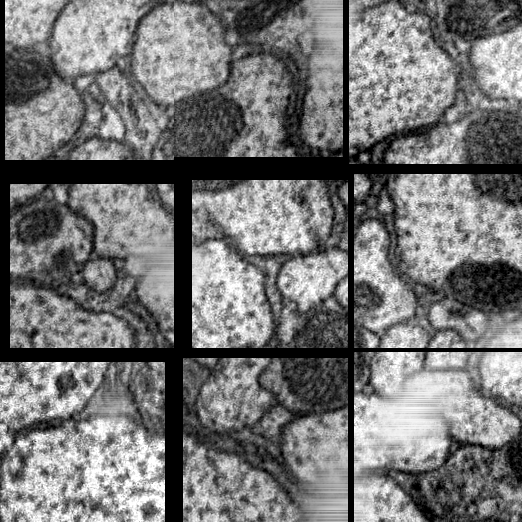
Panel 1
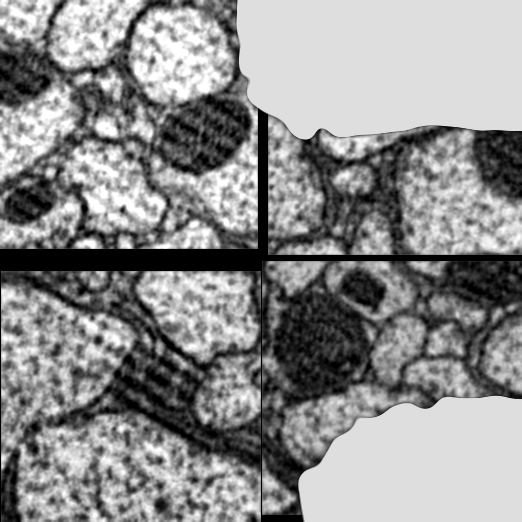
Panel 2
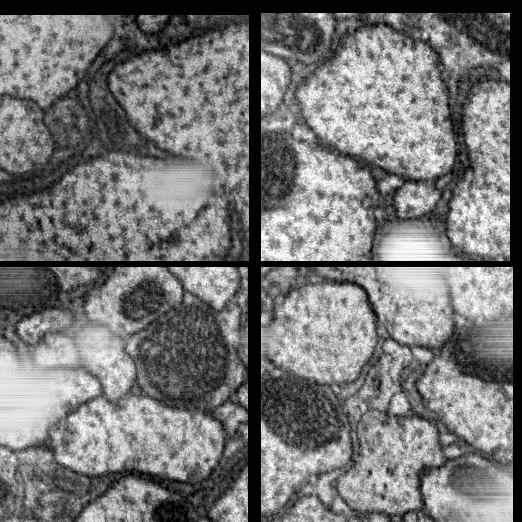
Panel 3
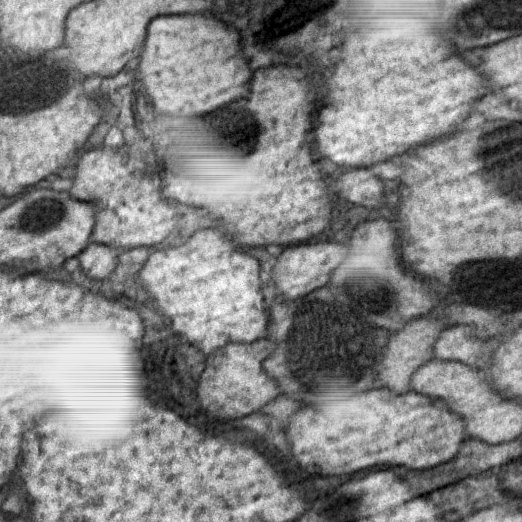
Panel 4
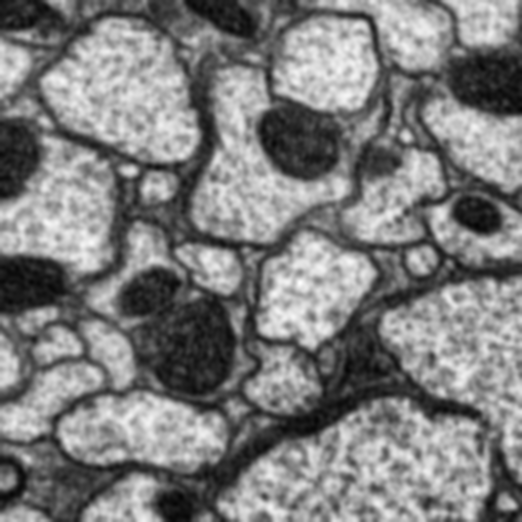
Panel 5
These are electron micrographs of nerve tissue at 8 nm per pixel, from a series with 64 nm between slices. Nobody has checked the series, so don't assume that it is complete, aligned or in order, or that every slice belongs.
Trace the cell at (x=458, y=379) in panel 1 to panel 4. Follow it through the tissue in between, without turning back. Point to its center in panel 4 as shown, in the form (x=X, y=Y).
(x=486, y=417)

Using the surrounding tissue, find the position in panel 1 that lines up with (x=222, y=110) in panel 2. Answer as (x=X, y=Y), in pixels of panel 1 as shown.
(x=220, y=105)

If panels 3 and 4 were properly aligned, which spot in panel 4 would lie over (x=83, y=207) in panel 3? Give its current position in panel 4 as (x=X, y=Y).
(x=164, y=454)

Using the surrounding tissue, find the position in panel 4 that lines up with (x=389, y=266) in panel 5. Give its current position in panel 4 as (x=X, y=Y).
(x=132, y=266)

